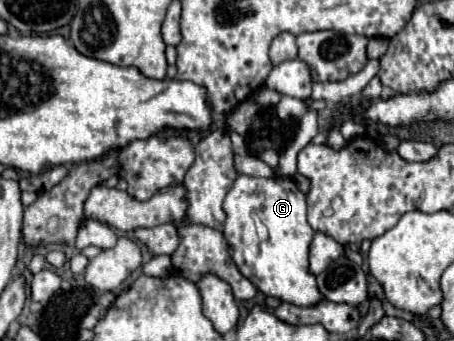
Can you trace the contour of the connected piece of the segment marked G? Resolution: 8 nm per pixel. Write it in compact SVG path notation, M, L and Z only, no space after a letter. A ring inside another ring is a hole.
M239 175L225 197L223 211L227 215L223 223L223 235L231 249L231 259L239 273L255 287L279 301L293 305L315 305L321 301L321 293L315 283L315 275L309 273L309 245L315 231L307 223L307 197L299 191L291 177L249 177ZM259 219L267 227L267 239L259 239Z

